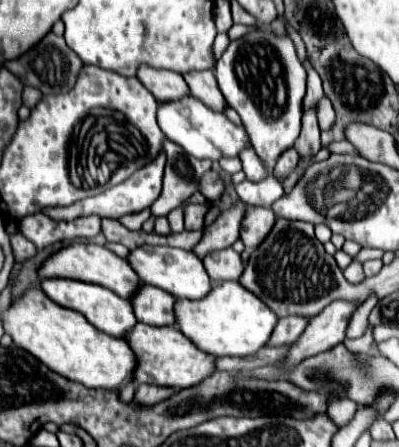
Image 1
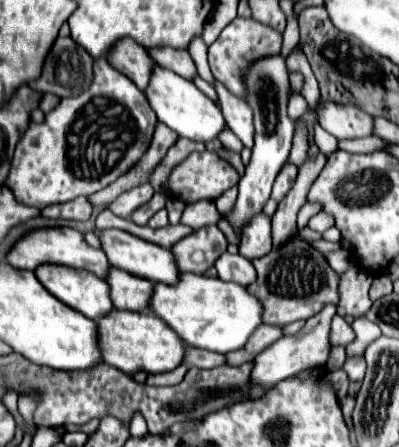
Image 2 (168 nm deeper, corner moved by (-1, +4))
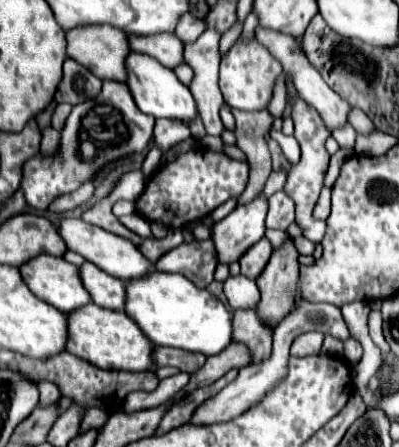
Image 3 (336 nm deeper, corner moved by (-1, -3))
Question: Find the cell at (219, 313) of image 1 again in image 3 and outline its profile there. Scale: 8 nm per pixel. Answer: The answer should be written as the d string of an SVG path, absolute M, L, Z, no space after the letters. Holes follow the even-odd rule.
M153 271L145 279L129 281L125 311L157 347L177 347L211 357L233 343L233 321L227 307L213 293L199 289L193 281L177 273Z

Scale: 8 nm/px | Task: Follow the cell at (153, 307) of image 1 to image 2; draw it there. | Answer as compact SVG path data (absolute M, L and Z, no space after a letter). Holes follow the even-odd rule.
M109 268L105 282L109 284L109 296L117 310L133 310L133 312L149 310L153 282L123 272L119 268Z

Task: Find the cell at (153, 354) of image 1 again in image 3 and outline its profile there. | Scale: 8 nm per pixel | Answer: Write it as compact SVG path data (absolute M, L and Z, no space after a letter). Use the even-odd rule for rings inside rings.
M95 303L81 307L79 311L69 313L69 341L67 341L67 349L69 353L87 359L89 363L97 365L99 369L119 369L119 371L151 371L153 367L153 343L147 341L147 335L143 331L139 331L137 323L123 311L111 311L111 309L101 309Z

